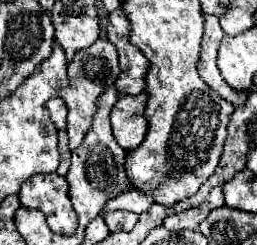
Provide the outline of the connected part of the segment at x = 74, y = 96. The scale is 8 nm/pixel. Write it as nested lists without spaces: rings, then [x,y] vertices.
[[[98,38],[92,46],[84,48],[84,50],[78,50],[74,54],[74,60],[68,64],[68,80],[70,84],[58,92],[58,98],[64,100],[66,108],[68,108],[68,118],[66,118],[66,134],[68,134],[68,140],[70,140],[70,150],[76,150],[82,140],[84,140],[84,134],[88,132],[90,124],[92,124],[92,116],[96,112],[96,98],[102,94],[102,90],[110,84],[116,82],[120,74],[120,68],[118,68],[118,54],[116,54],[116,48],[114,44],[110,44],[110,40],[104,40],[104,38]]]

